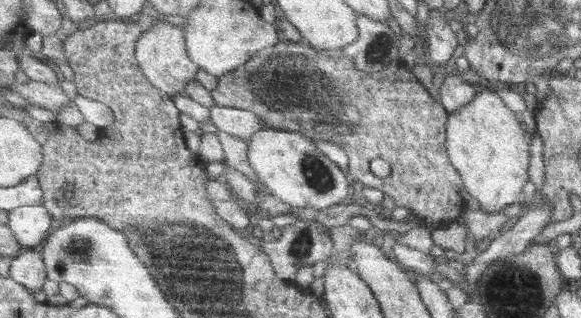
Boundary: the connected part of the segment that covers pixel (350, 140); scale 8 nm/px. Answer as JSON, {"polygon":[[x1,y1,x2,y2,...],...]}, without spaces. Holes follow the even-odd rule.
{"polygon":[[282,39,276,45,259,51,237,70,218,78,217,83,210,93,219,106,254,112,267,127,274,130,306,131,308,137,314,135,312,139,334,139,334,144,341,145,349,155,348,172,351,177,364,187,375,187,391,196,397,206,406,207,415,214,421,226,446,229,454,226,466,210,468,191,449,158,447,123,450,113,426,91,426,87,403,62,391,62,382,71,367,73,358,69,346,53,335,58,326,52,314,50,305,42],[378,158,388,162,391,167,391,174,384,178,376,177,370,171,370,161]]}

